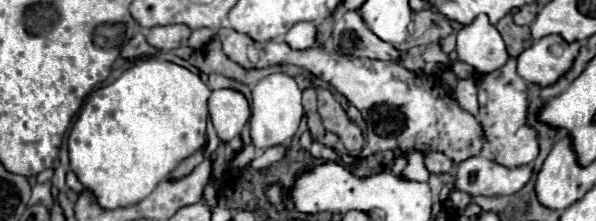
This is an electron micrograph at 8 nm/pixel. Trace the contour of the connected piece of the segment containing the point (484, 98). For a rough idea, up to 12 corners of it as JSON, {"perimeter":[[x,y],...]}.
{"perimeter":[[509,56],[483,74],[479,122],[501,166],[531,164],[527,84]]}

